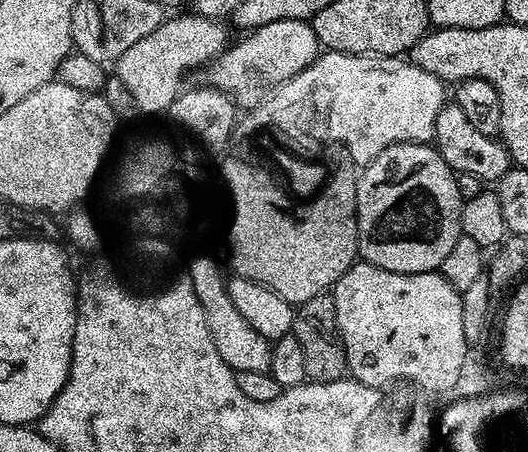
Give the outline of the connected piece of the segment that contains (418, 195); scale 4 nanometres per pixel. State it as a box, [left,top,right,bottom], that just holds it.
[357,142,461,274]

